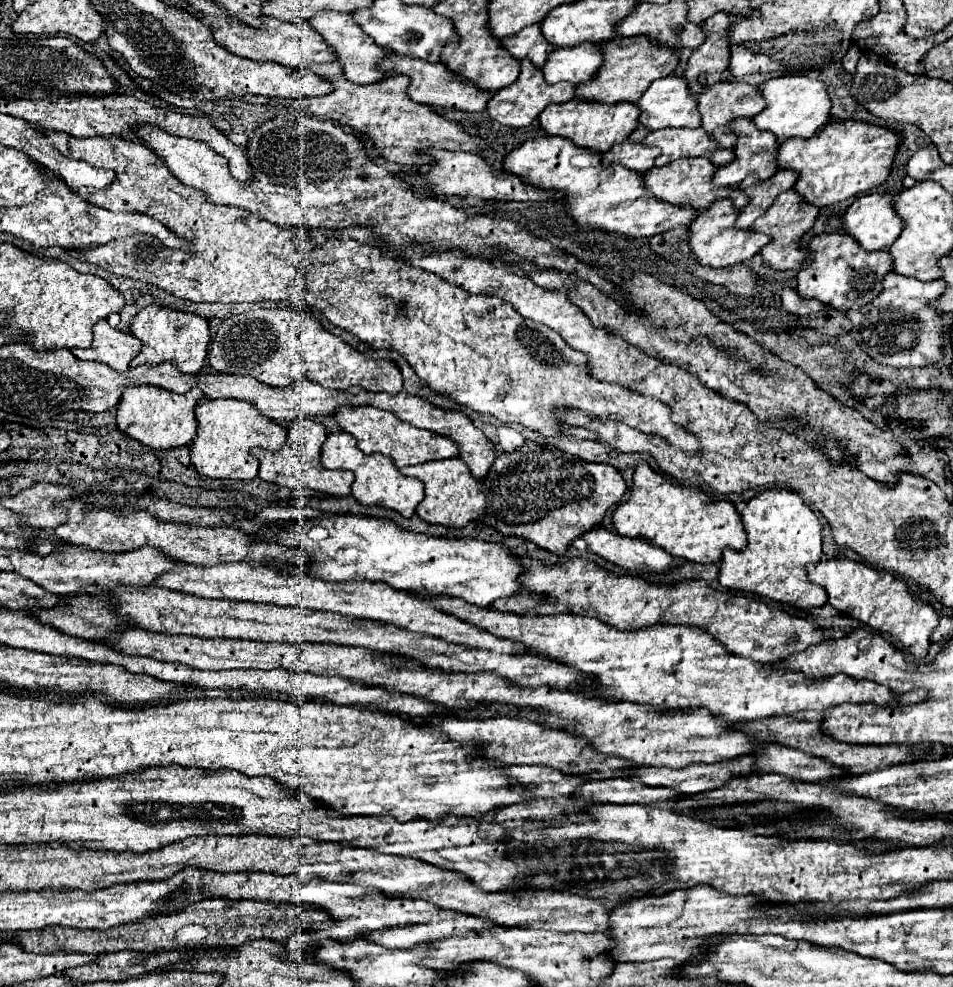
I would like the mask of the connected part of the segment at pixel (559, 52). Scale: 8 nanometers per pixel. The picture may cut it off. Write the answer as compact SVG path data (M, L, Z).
M578 44L570 48L556 48L548 54L548 60L542 68L544 80L548 84L556 82L586 82L590 80L602 64L602 52L594 44Z

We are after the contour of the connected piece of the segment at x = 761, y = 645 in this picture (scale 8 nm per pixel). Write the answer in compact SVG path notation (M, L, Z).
M572 558L554 566L530 566L518 576L520 590L510 598L500 598L492 608L516 614L580 614L594 616L616 630L638 630L654 624L696 626L710 632L734 656L750 658L762 664L774 664L794 652L806 650L808 644L824 640L822 628L802 618L788 616L742 594L728 594L710 588L704 580L690 580L678 586L650 584L638 576L612 574L594 562Z

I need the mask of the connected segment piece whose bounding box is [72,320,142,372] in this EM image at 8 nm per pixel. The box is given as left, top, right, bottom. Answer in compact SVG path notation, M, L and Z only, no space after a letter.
M100 320L94 326L94 340L88 350L72 350L72 354L80 360L96 360L108 366L114 366L118 372L126 372L130 368L132 358L140 352L142 342L130 332L122 332L112 328L106 320Z

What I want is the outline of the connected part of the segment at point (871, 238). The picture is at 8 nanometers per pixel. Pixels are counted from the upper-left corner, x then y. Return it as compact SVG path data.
M866 194L860 196L854 204L850 204L842 216L842 232L852 236L864 250L882 250L890 248L890 244L902 232L902 220L892 210L892 194Z

